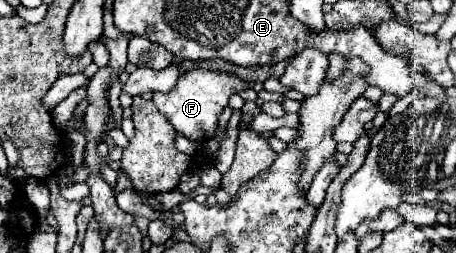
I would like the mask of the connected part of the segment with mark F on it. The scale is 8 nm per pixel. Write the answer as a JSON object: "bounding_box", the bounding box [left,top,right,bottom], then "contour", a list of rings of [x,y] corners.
{"bounding_box":[153,69,247,143],"contour":[[[195,69],[195,71],[183,73],[171,91],[167,91],[167,93],[155,91],[153,103],[167,117],[167,121],[175,127],[175,131],[179,135],[183,135],[195,143],[203,143],[213,137],[217,123],[219,123],[219,115],[227,107],[229,97],[233,93],[239,93],[241,89],[247,89],[247,83],[235,75],[215,73],[215,71],[207,71],[207,69]]]}

